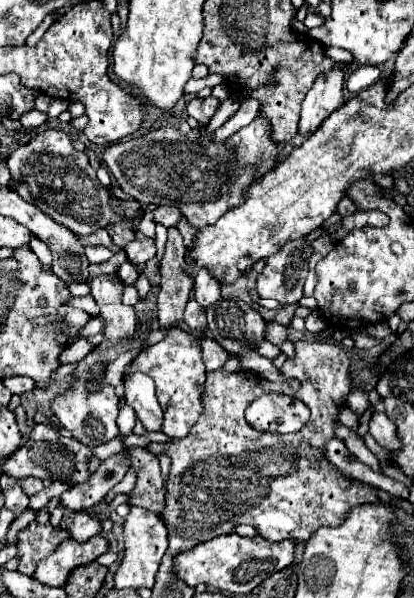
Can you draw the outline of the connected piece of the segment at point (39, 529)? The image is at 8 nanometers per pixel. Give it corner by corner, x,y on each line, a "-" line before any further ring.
32,521
28,523
20,533
18,533
18,573
32,577
36,571
36,565
46,559
60,541
68,539
70,533
52,527
50,523
38,523

